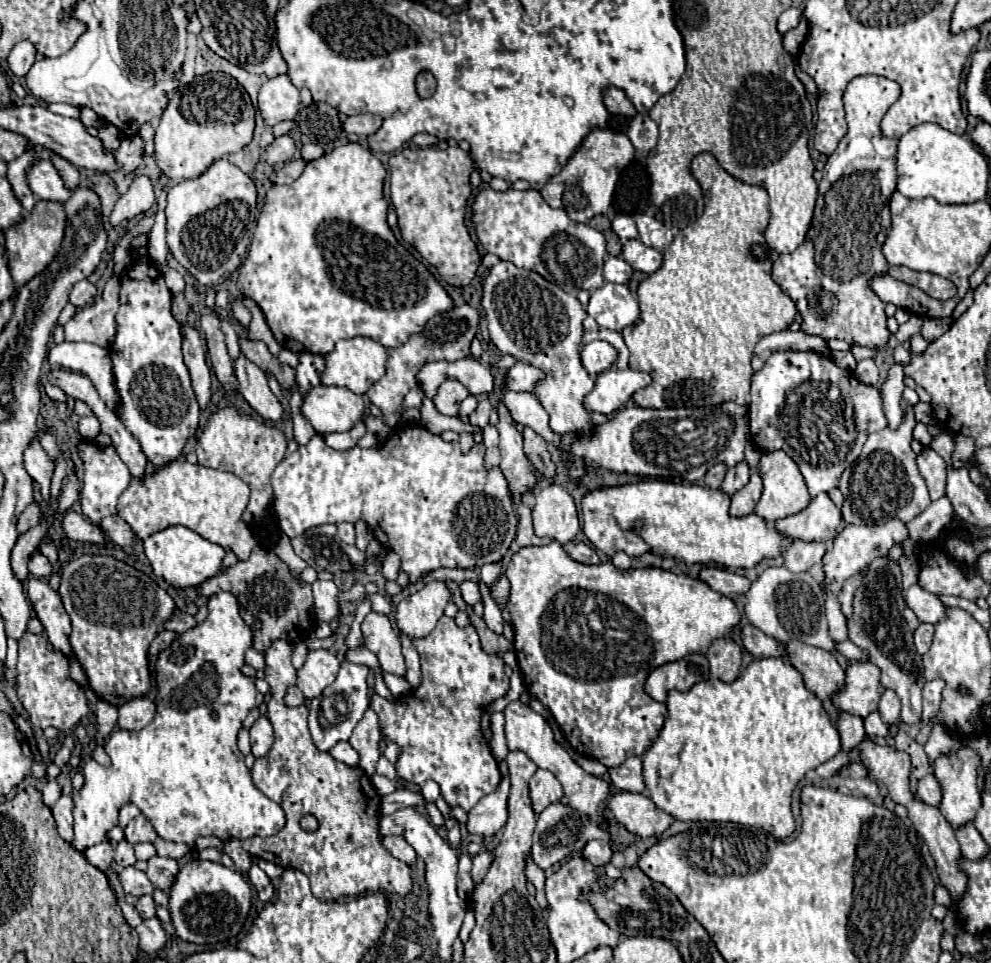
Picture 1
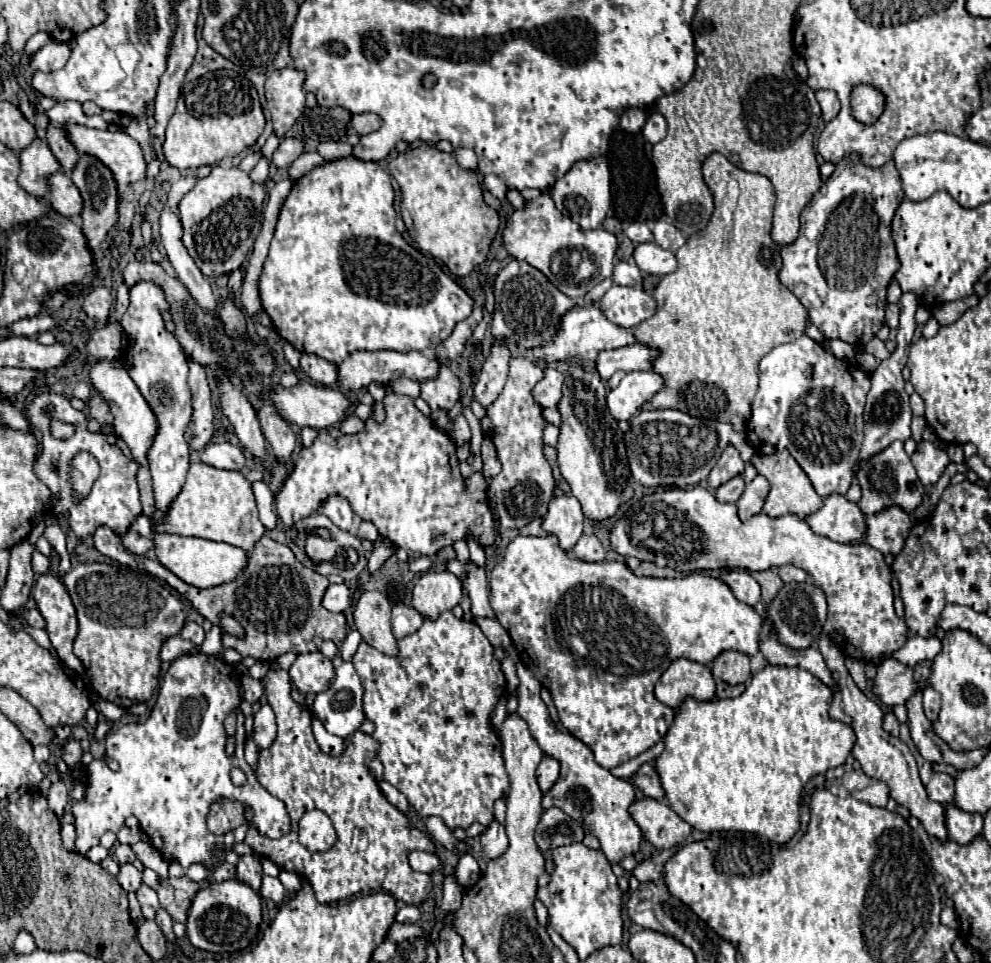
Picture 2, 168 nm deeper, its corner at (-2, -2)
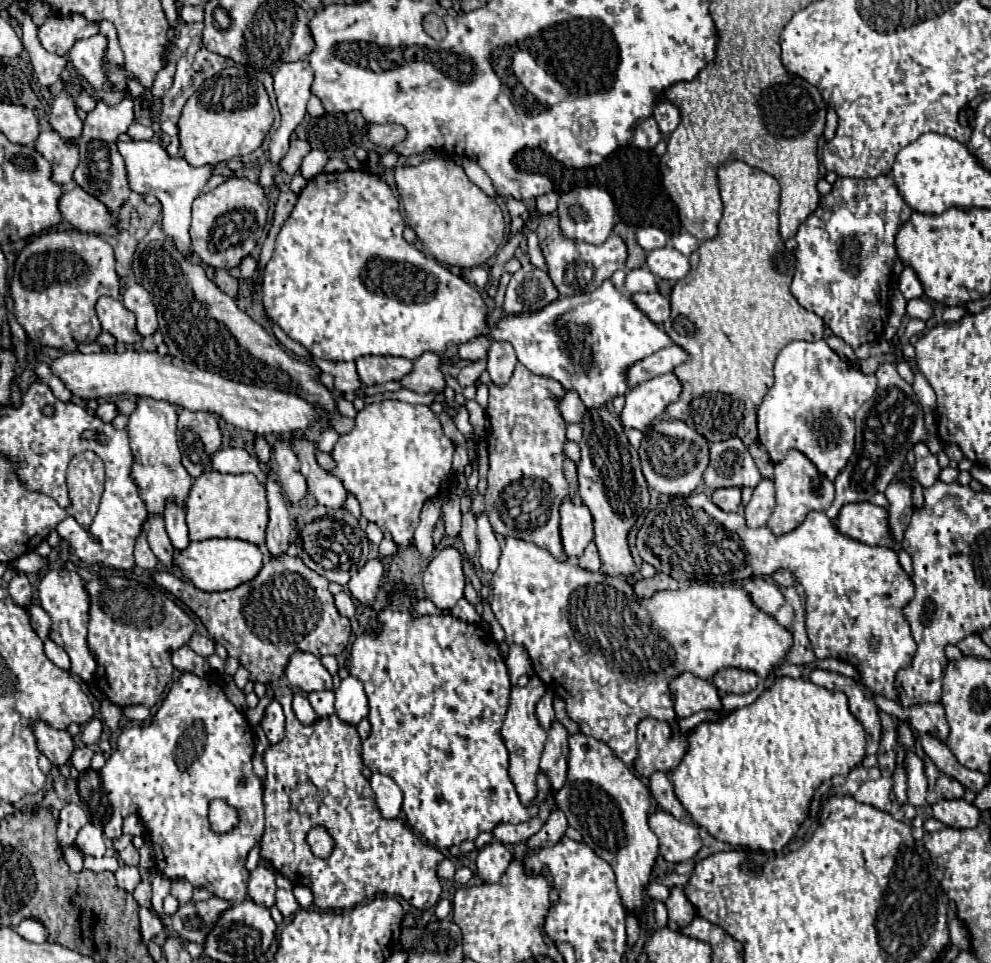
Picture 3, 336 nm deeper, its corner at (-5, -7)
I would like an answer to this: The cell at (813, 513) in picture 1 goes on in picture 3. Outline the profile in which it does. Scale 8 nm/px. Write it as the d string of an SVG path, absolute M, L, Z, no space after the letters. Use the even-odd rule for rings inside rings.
M870 502L844 504L834 520L834 526L840 534L868 546L896 546L886 528L886 510Z

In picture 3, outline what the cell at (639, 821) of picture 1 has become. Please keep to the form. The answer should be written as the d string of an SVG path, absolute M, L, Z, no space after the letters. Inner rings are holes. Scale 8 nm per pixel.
M656 810L648 818L650 830L660 840L660 854L668 862L690 860L702 846L698 828L686 820L674 818L670 812Z

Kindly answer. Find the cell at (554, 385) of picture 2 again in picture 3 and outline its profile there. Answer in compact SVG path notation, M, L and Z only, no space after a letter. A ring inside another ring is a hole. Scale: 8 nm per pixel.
M566 390L564 396L560 398L558 410L560 410L560 414L562 414L562 418L566 422L580 422L584 412L586 412L586 406L582 404L580 396L576 394L576 390Z

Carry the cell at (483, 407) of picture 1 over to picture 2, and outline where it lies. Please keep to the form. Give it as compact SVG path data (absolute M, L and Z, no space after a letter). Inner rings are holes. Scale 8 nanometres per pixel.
M495 341L491 345L489 355L485 357L481 373L475 381L475 399L483 407L489 407L501 393L501 389L507 381L509 357L511 357L511 351L503 341Z

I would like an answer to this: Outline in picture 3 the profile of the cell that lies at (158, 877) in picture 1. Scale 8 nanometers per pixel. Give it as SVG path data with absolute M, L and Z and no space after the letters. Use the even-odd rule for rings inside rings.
M216 896L202 902L190 900L188 904L178 906L178 910L170 916L172 928L184 940L194 940L202 944L202 940L206 938L206 932L210 932L210 924L214 924L214 916L218 916L222 908L230 908L230 902L220 900Z

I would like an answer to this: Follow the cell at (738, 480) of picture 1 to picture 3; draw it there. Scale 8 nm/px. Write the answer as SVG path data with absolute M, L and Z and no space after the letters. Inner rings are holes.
M718 488L712 494L712 502L726 512L738 512L740 510L740 488Z

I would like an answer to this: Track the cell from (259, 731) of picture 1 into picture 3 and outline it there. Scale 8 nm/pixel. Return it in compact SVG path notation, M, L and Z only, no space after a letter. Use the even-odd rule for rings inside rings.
M272 700L266 708L262 728L264 728L264 734L266 734L270 744L278 744L282 740L282 736L284 736L284 712L276 700Z

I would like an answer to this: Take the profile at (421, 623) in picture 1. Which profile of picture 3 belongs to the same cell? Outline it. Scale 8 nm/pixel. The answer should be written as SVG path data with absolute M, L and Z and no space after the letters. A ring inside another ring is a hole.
M444 548L422 576L424 594L438 610L452 610L464 596L464 572L462 556L456 548Z

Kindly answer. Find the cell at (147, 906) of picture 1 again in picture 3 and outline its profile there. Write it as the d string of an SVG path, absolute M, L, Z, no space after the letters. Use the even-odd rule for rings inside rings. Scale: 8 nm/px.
M144 872L144 878L142 882L138 884L138 888L134 890L134 898L136 902L142 906L142 908L148 908L152 912L152 904L150 904L150 898L152 898L152 888L150 888L150 876Z

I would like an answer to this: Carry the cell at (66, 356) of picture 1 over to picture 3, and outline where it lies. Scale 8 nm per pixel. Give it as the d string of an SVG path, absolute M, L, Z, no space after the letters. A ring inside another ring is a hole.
M140 396L136 398L136 408L128 418L128 438L130 448L134 454L134 468L132 476L138 484L140 496L148 508L148 512L160 514L166 500L178 500L178 504L184 504L188 492L190 492L190 476L182 468L180 462L180 450L176 444L176 408L166 400L154 400Z

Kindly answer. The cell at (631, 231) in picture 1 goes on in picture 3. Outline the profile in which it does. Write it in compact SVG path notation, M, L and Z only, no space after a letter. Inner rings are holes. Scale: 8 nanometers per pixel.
M648 226L648 228L640 228L640 230L636 232L636 242L638 242L646 252L650 252L650 250L656 250L656 248L666 246L668 238L666 238L666 234L664 234L660 228Z

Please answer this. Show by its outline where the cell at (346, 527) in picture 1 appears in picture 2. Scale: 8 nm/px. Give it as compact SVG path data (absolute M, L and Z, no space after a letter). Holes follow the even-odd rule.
M331 495L331 499L327 499L327 503L323 503L323 507L319 507L319 511L323 515L327 515L337 527L351 531L353 527L353 511L347 503L347 499L343 499L341 495Z

